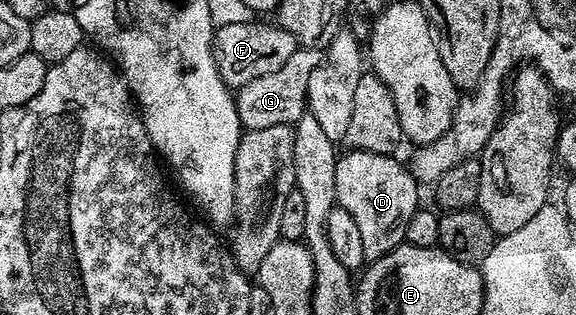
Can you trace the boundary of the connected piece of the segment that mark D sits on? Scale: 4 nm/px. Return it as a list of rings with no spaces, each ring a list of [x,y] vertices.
[[[353,148],[345,152],[347,154],[343,153],[336,164],[336,202],[346,209],[348,216],[352,216],[352,220],[356,220],[364,243],[364,256],[367,260],[373,260],[392,252],[397,246],[406,242],[408,220],[412,220],[414,213],[420,209],[420,202],[418,202],[420,184],[403,163],[401,166],[397,162],[397,157]]]

